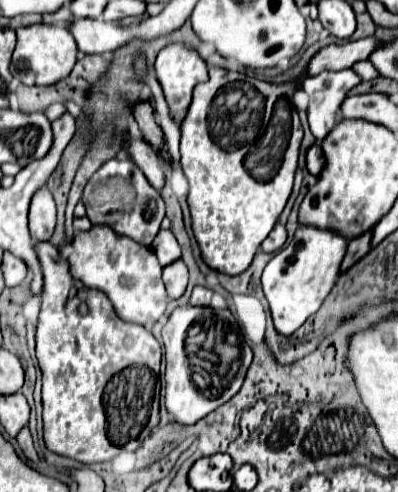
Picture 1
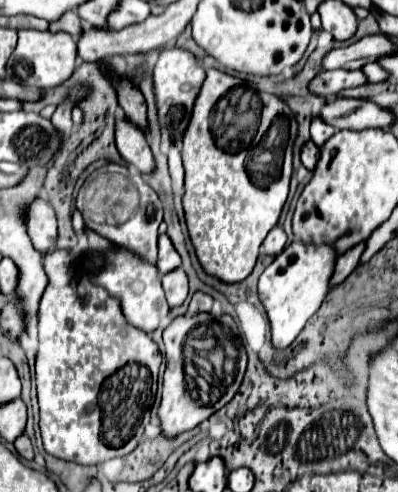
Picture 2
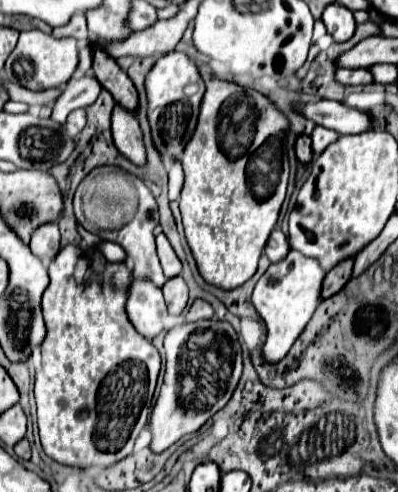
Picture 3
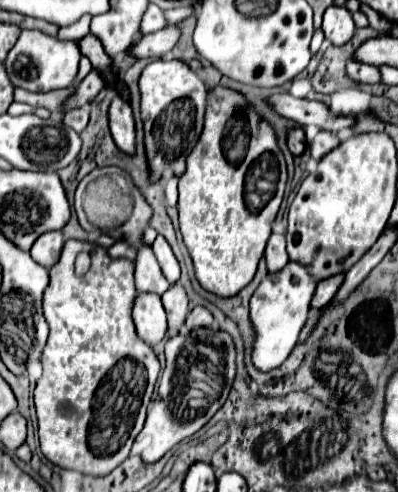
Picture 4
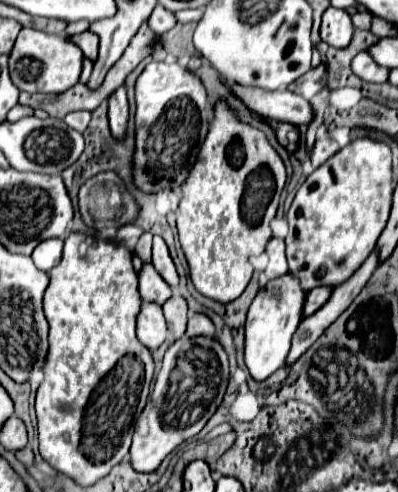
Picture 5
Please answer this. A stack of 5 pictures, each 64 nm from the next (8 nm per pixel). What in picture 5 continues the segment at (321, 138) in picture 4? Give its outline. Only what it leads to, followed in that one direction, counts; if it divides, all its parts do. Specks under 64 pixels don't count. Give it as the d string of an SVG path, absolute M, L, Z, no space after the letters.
M316 140L314 150L312 150L312 154L310 154L312 166L318 168L320 164L324 164L324 160L328 160L330 156L334 156L338 150L340 150L340 146L338 146L338 142L334 142L334 140Z

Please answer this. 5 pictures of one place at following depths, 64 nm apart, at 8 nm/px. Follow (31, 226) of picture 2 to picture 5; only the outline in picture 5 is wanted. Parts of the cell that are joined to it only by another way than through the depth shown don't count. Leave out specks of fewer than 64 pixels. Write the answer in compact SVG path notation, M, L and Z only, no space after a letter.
M50 238L44 240L42 244L38 244L32 252L32 260L36 264L36 268L50 272L62 258L62 238Z

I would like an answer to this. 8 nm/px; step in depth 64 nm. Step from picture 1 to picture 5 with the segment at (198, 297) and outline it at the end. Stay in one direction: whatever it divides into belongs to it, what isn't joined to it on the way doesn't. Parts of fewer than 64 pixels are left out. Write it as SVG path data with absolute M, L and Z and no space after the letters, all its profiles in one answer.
M194 314L188 320L186 336L190 336L190 338L194 338L194 336L208 336L208 338L212 338L214 336L214 324L204 314Z

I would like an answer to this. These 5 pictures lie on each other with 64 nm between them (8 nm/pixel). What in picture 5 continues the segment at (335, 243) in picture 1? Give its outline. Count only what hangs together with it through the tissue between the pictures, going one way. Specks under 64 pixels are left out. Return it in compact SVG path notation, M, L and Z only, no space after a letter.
M284 274L276 280L270 280L264 288L258 290L246 320L244 330L244 362L250 372L250 376L260 382L266 380L272 372L284 366L284 360L290 350L292 334L296 332L300 320L302 320L302 302L306 292L300 288L298 280L290 274Z

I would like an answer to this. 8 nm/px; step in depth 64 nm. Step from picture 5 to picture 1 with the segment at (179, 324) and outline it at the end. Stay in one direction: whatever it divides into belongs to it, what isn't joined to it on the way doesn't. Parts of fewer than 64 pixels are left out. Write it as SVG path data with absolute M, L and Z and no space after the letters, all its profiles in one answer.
M182 260L172 262L170 266L164 268L162 280L164 280L164 286L166 286L166 292L168 292L170 300L178 300L186 292L186 284L188 284L186 264Z

